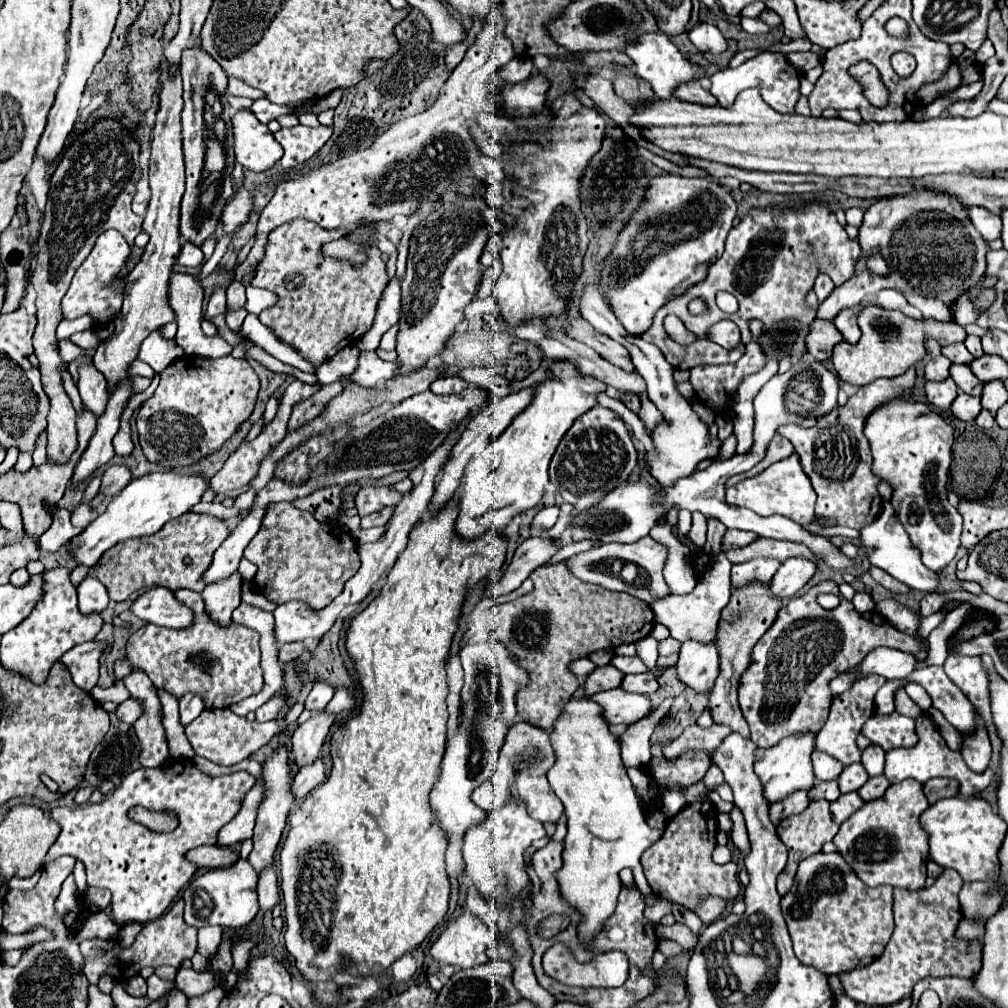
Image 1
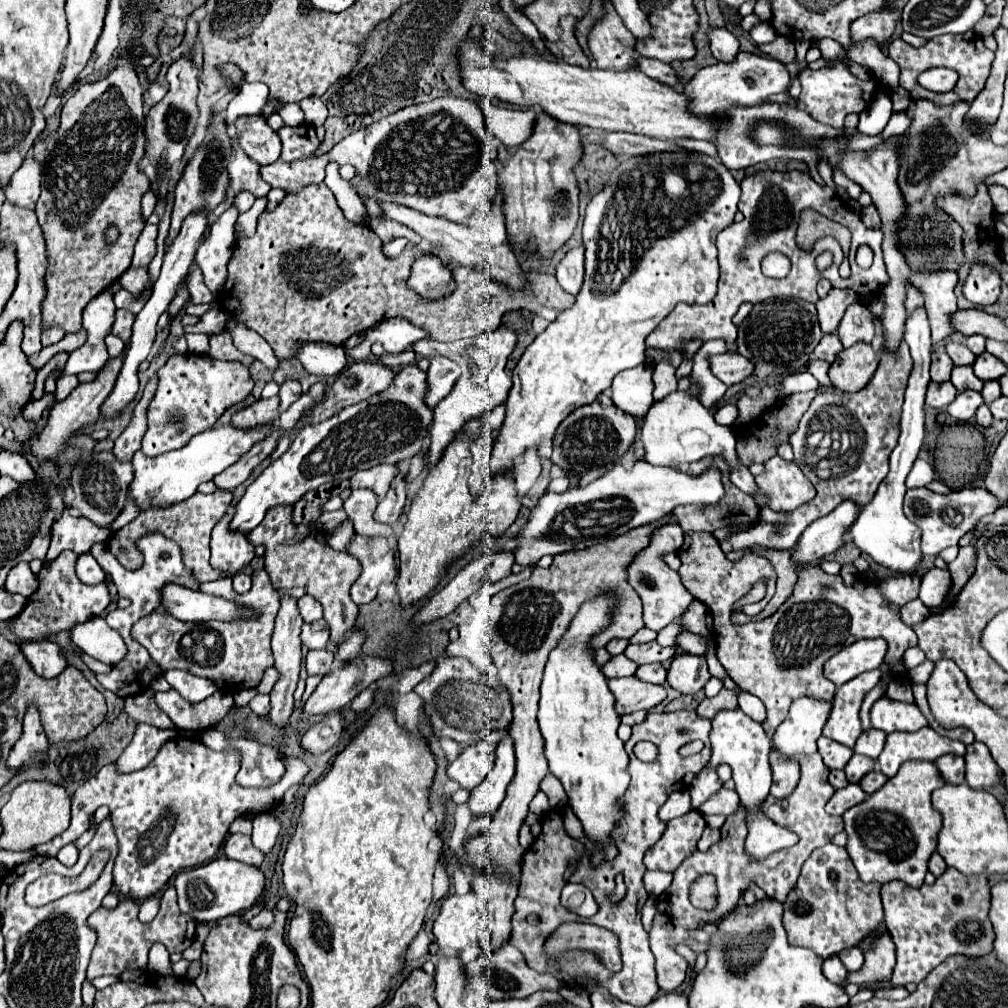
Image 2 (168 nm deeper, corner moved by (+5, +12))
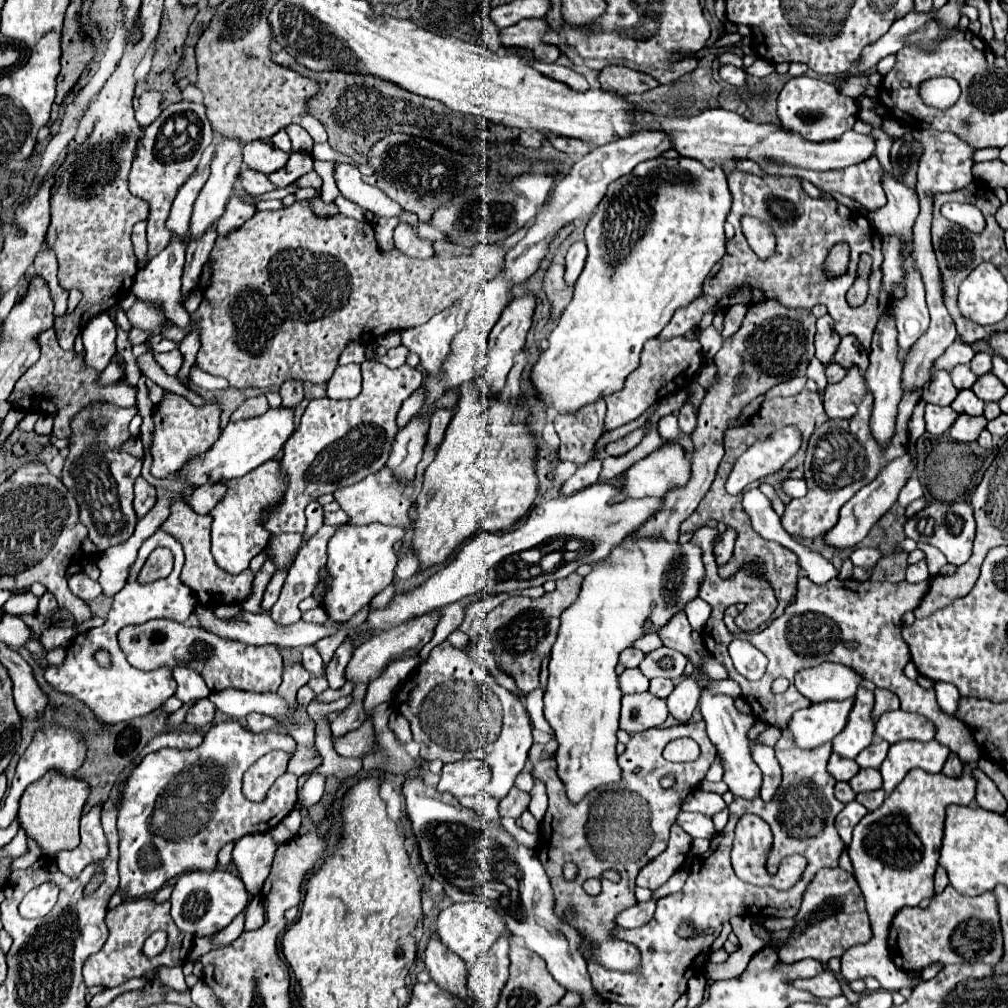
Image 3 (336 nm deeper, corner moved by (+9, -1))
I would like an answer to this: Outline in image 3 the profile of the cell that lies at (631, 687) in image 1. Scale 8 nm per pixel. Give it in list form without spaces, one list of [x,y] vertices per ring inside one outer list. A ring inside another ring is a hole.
[[[653,678],[649,684],[649,692],[657,698],[667,698],[673,688],[675,688],[673,680],[665,680],[665,678]]]

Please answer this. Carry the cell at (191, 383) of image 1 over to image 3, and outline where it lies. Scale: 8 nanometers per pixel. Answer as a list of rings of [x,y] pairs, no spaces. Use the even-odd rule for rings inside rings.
[[[163,390],[163,400],[155,406],[153,414],[155,428],[149,446],[153,458],[151,474],[155,478],[171,478],[187,458],[191,458],[193,454],[201,454],[201,450],[207,450],[221,434],[219,416],[221,416],[221,404],[217,400],[205,400],[203,406],[195,406],[189,398]]]

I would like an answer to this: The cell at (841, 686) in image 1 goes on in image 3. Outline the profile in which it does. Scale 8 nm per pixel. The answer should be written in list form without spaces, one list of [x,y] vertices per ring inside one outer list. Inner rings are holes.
[[[823,662],[821,666],[807,668],[795,674],[797,690],[811,702],[851,698],[861,682],[861,674],[857,674],[853,668],[833,662]]]

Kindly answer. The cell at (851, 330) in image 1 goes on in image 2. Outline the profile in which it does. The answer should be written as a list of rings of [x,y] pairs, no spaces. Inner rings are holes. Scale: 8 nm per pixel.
[[[853,303],[845,311],[845,317],[837,329],[837,335],[843,347],[851,347],[859,341],[871,343],[875,335],[875,323],[873,323],[873,313],[869,311],[869,307]]]

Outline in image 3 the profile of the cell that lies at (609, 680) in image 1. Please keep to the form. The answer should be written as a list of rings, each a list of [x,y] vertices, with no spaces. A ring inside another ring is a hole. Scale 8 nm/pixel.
[[[623,670],[619,674],[619,686],[623,694],[635,694],[635,692],[645,692],[649,688],[649,680],[639,672],[639,670]]]

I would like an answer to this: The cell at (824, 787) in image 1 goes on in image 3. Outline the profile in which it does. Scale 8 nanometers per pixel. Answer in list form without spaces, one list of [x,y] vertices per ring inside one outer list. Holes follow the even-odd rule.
[[[837,782],[837,784],[835,784],[835,798],[837,798],[839,802],[847,804],[847,802],[855,800],[855,792],[851,790],[851,786],[849,786],[847,782]]]

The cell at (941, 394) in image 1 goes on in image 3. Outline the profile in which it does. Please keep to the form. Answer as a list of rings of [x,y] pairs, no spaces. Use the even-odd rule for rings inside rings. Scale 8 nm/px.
[[[927,404],[925,408],[925,424],[927,424],[927,432],[931,434],[943,434],[951,428],[951,424],[955,422],[959,414],[951,408],[951,406],[935,406],[935,404]]]

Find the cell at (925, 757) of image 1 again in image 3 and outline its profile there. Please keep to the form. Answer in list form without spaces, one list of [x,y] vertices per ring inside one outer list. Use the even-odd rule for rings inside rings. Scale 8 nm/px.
[[[905,740],[893,744],[879,768],[883,776],[883,790],[891,794],[895,786],[903,780],[903,776],[913,768],[921,768],[925,772],[941,772],[947,756],[949,750],[935,740],[931,742]]]

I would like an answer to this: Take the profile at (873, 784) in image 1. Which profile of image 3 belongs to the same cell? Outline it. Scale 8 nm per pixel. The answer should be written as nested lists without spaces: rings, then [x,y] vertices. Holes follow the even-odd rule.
[[[883,790],[861,792],[861,794],[857,794],[857,802],[863,804],[869,812],[871,812],[871,810],[877,810],[877,808],[883,804],[883,798],[885,798],[885,792],[883,792]]]

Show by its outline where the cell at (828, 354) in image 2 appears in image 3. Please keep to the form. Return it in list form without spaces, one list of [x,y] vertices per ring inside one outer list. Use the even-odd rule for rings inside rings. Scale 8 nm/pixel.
[[[831,362],[829,366],[825,366],[825,376],[829,382],[839,382],[845,376],[845,368],[839,366],[837,362]]]

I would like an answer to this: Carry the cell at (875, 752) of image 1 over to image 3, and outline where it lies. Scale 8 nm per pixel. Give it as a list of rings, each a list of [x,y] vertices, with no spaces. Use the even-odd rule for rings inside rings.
[[[877,740],[869,744],[863,752],[859,752],[855,762],[859,764],[859,768],[879,768],[887,756],[887,750],[889,750],[889,744],[885,740]]]

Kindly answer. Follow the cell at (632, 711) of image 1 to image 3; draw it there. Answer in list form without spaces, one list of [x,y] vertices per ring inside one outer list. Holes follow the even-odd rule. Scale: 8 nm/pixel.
[[[649,692],[623,696],[623,700],[621,700],[621,724],[619,724],[619,728],[629,732],[629,734],[643,732],[647,728],[663,724],[667,714],[669,712],[667,712],[665,700],[655,698]]]

